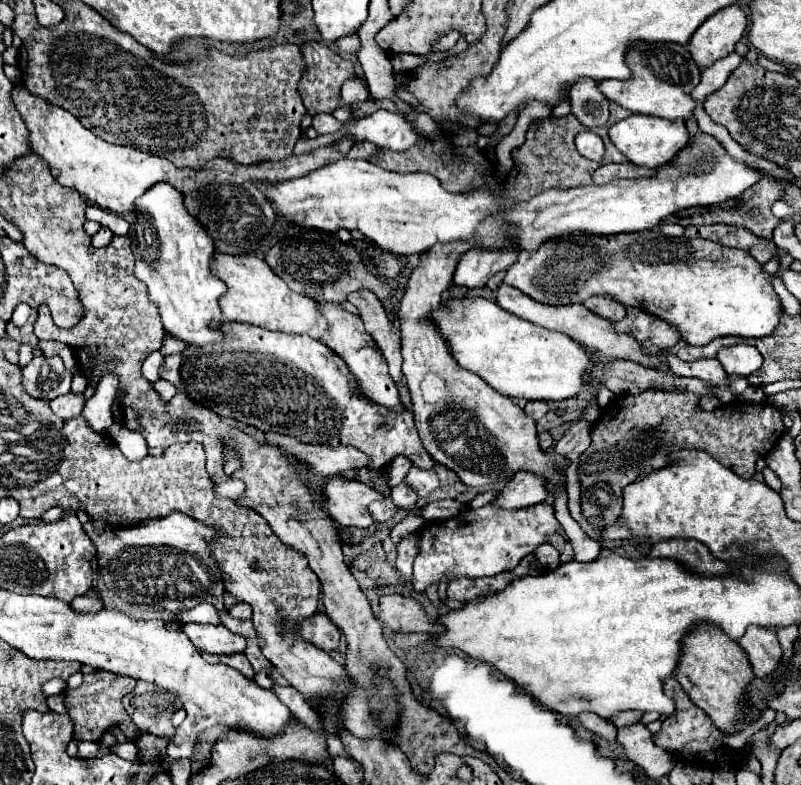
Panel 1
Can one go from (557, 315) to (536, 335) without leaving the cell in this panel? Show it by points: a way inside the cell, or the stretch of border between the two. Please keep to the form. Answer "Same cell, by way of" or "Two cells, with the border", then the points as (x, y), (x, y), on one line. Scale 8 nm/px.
Two cells, with the border (506, 310), (516, 316), (520, 316), (520, 318), (528, 319), (528, 322), (536, 323), (538, 326), (567, 334), (583, 346)

